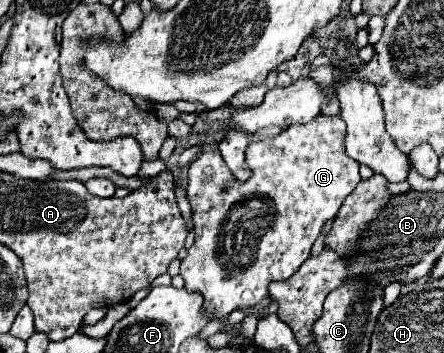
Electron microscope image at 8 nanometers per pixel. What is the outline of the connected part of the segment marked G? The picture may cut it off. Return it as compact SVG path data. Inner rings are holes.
M320 114L320 116L316 116L314 120L310 120L308 124L294 124L294 126L290 126L288 130L284 130L282 134L278 134L278 136L274 136L274 138L264 138L264 140L252 142L252 144L248 146L248 152L246 152L246 164L254 170L254 174L252 174L252 178L250 178L248 182L242 182L242 184L230 174L230 170L228 170L228 166L224 164L224 160L222 160L222 156L220 156L220 150L218 150L216 146L204 150L204 152L192 162L192 166L190 166L190 170L188 170L188 178L190 178L190 182L188 182L188 202L190 202L190 208L192 208L194 238L196 238L196 240L194 240L192 248L186 252L186 256L182 258L180 276L184 278L184 284L186 284L188 292L200 292L200 294L204 296L204 308L202 308L202 314L204 314L204 316L214 316L214 320L226 322L228 316L230 316L230 312L234 312L234 310L238 310L238 308L248 308L248 306L260 304L260 302L268 296L268 284L270 284L270 282L290 278L290 276L306 262L306 258L310 256L312 244L314 244L314 240L318 238L322 226L338 214L338 210L340 210L340 206L344 204L346 196L348 196L348 194L358 186L358 182L360 182L360 172L358 172L360 164L356 164L356 160L352 160L350 156L346 156L346 150L344 150L344 136L346 136L346 132L337 131L346 131L346 124L341 117Z

